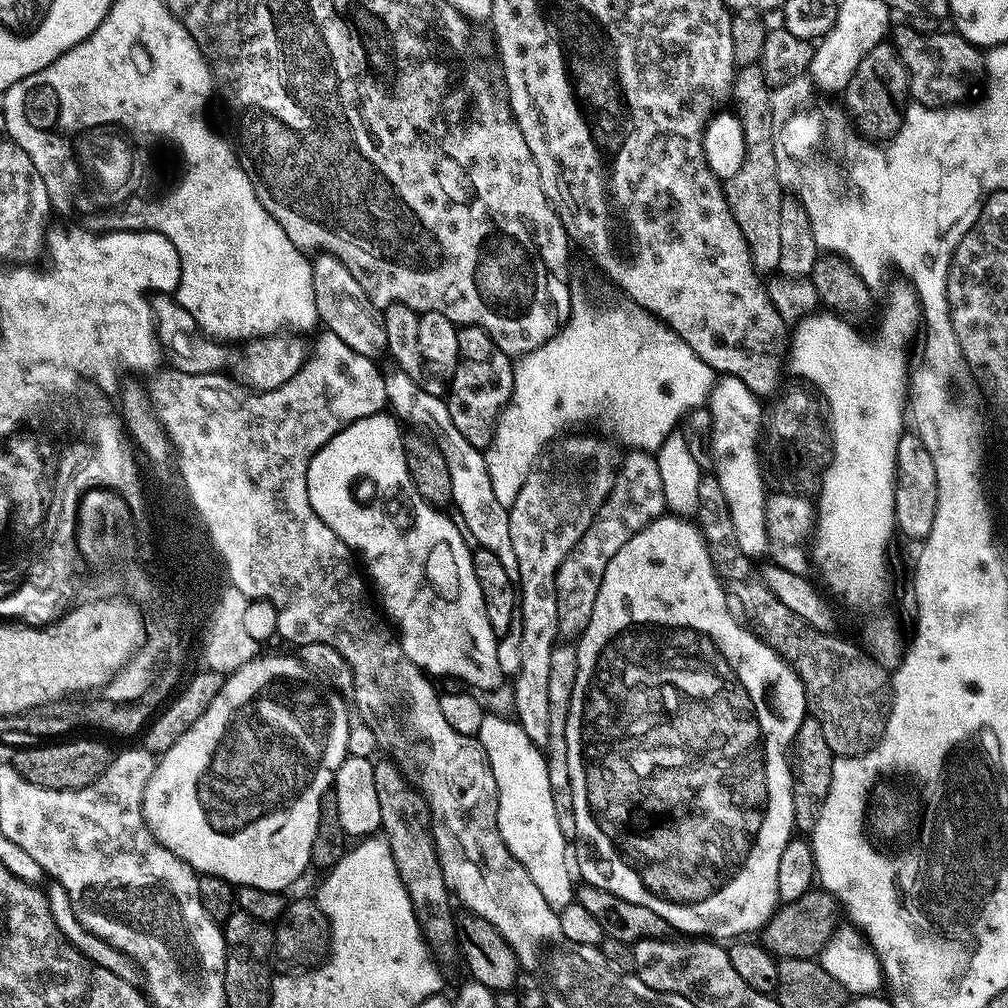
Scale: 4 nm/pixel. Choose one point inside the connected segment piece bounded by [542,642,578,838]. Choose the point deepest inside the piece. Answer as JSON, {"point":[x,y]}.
{"point":[563,662]}

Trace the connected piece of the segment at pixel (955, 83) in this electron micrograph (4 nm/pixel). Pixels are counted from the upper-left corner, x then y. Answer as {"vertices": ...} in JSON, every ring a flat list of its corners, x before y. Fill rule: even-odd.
{"vertices":[[911,26,893,31,890,42,896,47,900,61,908,68,914,85,914,100,927,108,946,108,967,101,968,87,981,83,986,72,986,60,981,49,962,38,955,31,937,30,930,34,918,34],[893,35,893,36,892,36],[965,99,965,100,964,100]]}

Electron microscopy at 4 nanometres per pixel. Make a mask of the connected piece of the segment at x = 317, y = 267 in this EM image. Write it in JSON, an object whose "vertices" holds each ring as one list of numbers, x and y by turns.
{"vertices":[[320,254,317,257,317,260,311,261,311,266,314,306,319,323,324,324,323,327,327,331,338,334,338,338,342,338,342,342,346,342,350,350,358,350,358,354,363,356,383,357,388,347,381,309,370,302,362,286,354,282,354,274,350,274,350,270,346,270,346,266,338,262,338,258,327,254]]}

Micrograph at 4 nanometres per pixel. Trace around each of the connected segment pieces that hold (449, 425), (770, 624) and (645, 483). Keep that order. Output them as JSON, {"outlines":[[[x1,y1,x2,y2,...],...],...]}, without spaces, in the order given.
{"outlines":[[[399,370,388,372,384,377,384,385,388,404,397,421,404,423,405,420,406,423,413,424,413,429,427,434,445,459,450,474,451,503,456,506,455,515,459,523,462,526,492,526,490,522,502,524,508,521,508,509,502,506,502,502,498,502,497,496,494,495,494,486,490,486,490,474,484,461,484,452,466,442,466,438,462,438,462,433,450,419,447,403]],[[715,478,701,479,698,486,697,508,694,513,694,523,700,529,702,538,706,542,706,550,710,554,710,562,716,567,720,575,720,583,725,592,734,601,735,607,742,613,747,627,755,632,760,639,768,643,798,674,804,687,804,697,808,703,808,712,822,726,822,734,826,738,826,746,830,746,833,757,861,756,868,751,884,732,884,723,888,720,888,710,892,707,892,681,889,669,876,663,875,659,863,656,854,645,832,632,818,632,809,627,807,622,794,614,785,603,771,593,758,575,757,565,754,566,753,557,742,554,734,534,734,522,722,495,722,488]],[[639,450,629,451,629,456,625,458,624,462,620,466,620,473,615,473,614,481,612,483,612,489,605,497,604,503,600,505,602,514,602,522,596,526,596,528,583,529,586,533,586,538,580,538,584,544,584,552,576,552,570,560,565,560,566,566,562,566,562,572,556,572,556,594,562,594,562,598,570,598,570,602,558,602,558,620,556,627,559,635,564,638,576,638,580,633,584,631,584,627,590,622,590,614,594,610,594,602,596,601,593,596,586,596,586,588,590,588,592,582,602,582,604,577,604,566,602,562,598,562,596,566,596,554,600,558,600,540,616,540,620,538,622,534,628,540,633,536,635,532,641,532,651,520,656,519,657,516,663,516,666,512,666,507,663,498,662,479,659,473,658,462,655,455,650,452,641,452]]]}

